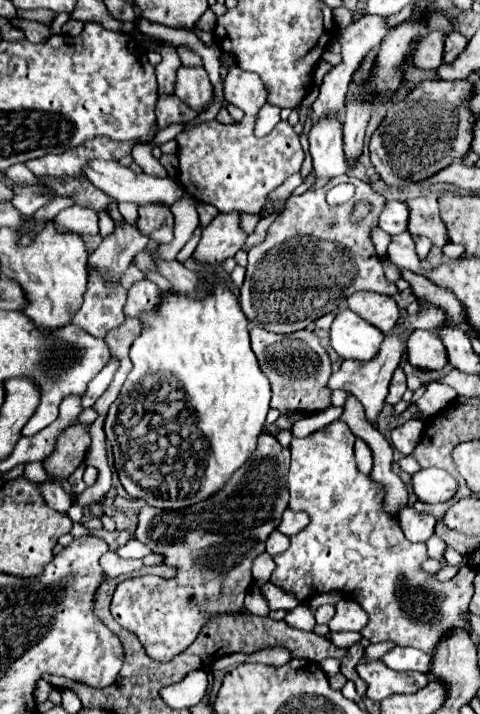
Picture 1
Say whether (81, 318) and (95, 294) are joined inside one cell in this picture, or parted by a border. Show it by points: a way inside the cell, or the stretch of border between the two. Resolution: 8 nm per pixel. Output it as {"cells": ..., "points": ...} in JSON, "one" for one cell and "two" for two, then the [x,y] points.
{"cells":"one","points":[[81,319],[87,323]]}

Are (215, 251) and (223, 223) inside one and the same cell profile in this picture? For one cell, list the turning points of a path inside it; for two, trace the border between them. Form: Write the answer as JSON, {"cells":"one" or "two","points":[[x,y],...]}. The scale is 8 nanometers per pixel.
{"cells":"one","points":[[215,250]]}

